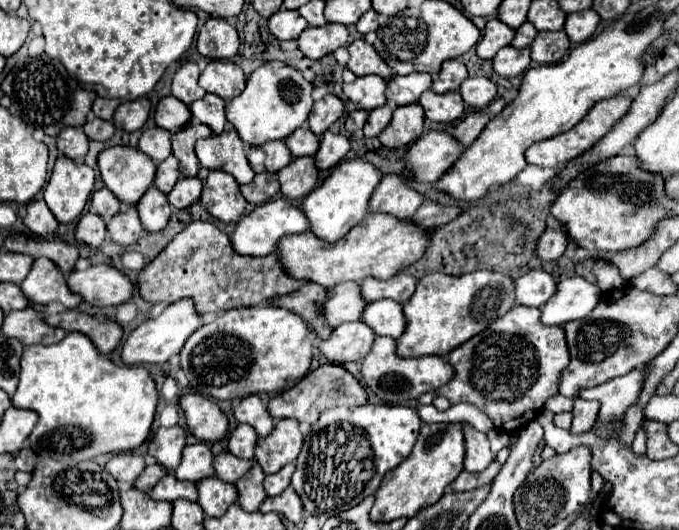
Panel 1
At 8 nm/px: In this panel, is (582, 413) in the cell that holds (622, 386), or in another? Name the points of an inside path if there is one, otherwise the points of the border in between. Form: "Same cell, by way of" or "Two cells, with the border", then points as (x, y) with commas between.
Two cells, with the border (575, 398), (599, 401), (600, 411), (598, 421)

